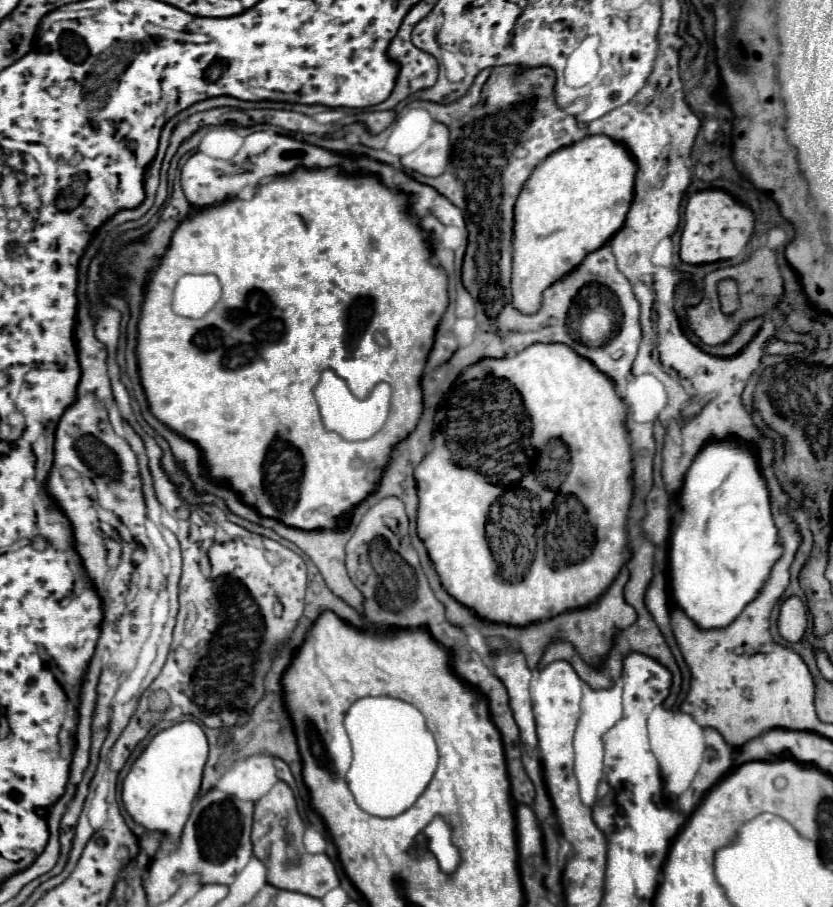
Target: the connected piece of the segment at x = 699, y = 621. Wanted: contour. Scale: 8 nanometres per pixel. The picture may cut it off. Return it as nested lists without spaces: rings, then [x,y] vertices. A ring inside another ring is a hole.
[[[739,438],[709,440],[693,458],[677,496],[679,516],[669,538],[673,600],[699,628],[729,626],[743,608],[757,598],[773,564],[783,556],[779,530],[771,514],[767,480],[761,474],[753,448]]]

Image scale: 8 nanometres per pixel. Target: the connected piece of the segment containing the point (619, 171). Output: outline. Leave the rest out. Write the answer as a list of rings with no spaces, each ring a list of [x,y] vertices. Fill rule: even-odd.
[[[605,134],[585,136],[583,140],[571,146],[559,148],[533,170],[515,204],[515,226],[513,226],[515,254],[513,254],[511,292],[513,292],[513,306],[519,312],[525,314],[537,312],[537,308],[541,308],[543,290],[549,284],[557,282],[567,272],[571,272],[573,268],[577,268],[577,264],[581,264],[581,260],[589,252],[609,242],[611,236],[623,226],[633,200],[635,172],[637,164],[631,158],[627,146]]]

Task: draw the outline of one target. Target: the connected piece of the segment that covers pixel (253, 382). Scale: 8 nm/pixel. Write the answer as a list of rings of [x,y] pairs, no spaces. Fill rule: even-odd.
[[[297,166],[291,174],[283,174],[267,184],[261,184],[255,196],[247,202],[239,198],[229,198],[219,204],[197,208],[193,214],[181,220],[181,224],[173,232],[167,252],[159,260],[157,268],[149,274],[149,282],[145,288],[145,298],[141,304],[141,318],[137,324],[139,328],[139,334],[137,334],[139,376],[145,388],[145,394],[147,394],[151,414],[157,420],[161,420],[167,428],[171,428],[173,432],[177,432],[179,436],[187,440],[193,440],[201,448],[211,478],[225,480],[235,492],[241,494],[241,498],[247,504],[255,506],[259,514],[277,518],[287,526],[295,526],[303,530],[335,528],[339,522],[345,522],[349,518],[349,510],[355,504],[359,504],[363,498],[367,498],[367,494],[375,490],[377,480],[381,478],[381,468],[385,466],[385,460],[389,460],[389,452],[393,450],[393,444],[397,444],[397,440],[401,440],[405,432],[411,432],[417,426],[417,420],[423,408],[423,394],[421,394],[419,380],[421,380],[421,372],[425,368],[427,356],[433,348],[435,328],[445,308],[447,308],[447,274],[441,266],[433,262],[429,236],[425,230],[419,228],[419,220],[409,212],[409,194],[387,188],[377,174],[367,174],[367,172],[349,174],[341,166],[331,166],[331,168]],[[189,272],[217,274],[223,286],[223,296],[219,304],[215,304],[215,308],[199,320],[177,316],[171,310],[171,302],[169,302],[179,276],[189,274]],[[375,338],[385,338],[385,346],[381,346]],[[349,390],[357,394],[353,396]],[[319,410],[321,410],[323,424],[319,420]]]

